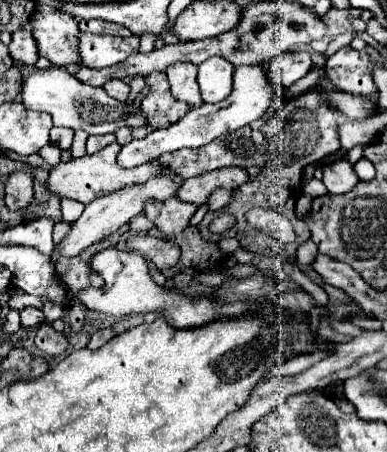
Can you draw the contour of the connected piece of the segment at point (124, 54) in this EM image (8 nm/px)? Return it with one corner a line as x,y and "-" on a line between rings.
80,33
80,63
88,67
110,67
126,61
130,55
138,53
136,35
112,37
112,35
92,35

